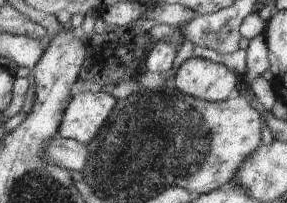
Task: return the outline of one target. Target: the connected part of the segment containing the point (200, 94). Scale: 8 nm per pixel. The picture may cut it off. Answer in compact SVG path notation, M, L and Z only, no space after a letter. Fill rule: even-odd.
M191 57L176 70L172 87L193 98L218 103L230 97L236 83L238 77L224 64Z

